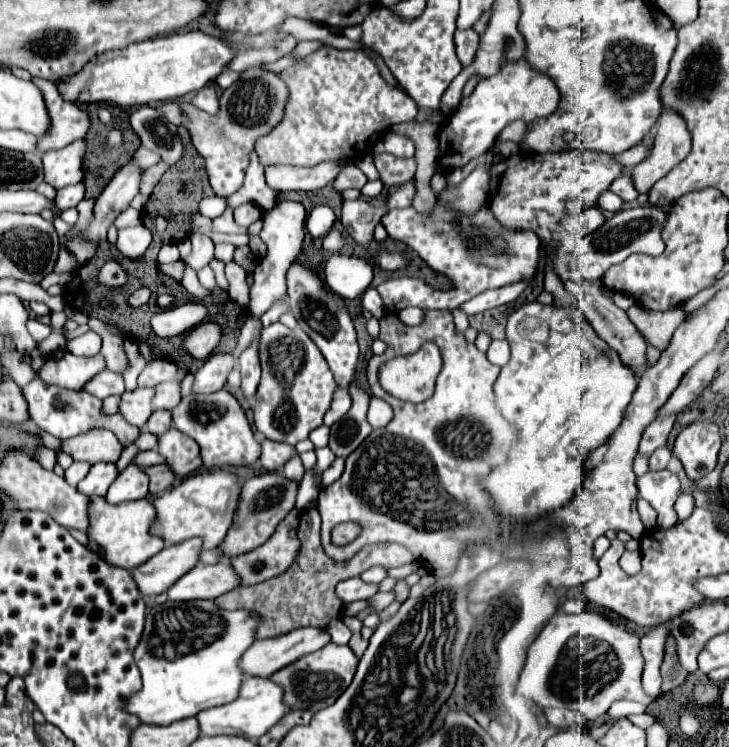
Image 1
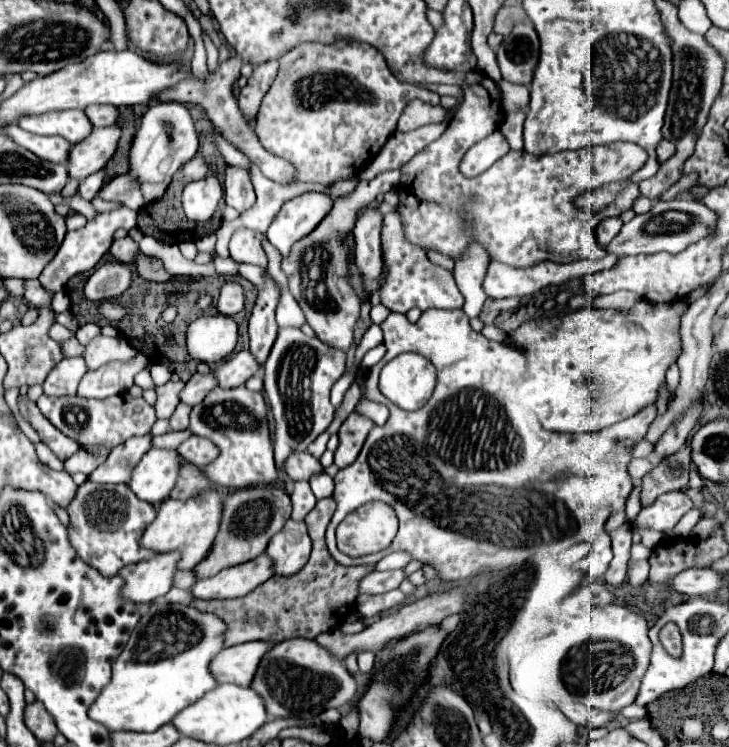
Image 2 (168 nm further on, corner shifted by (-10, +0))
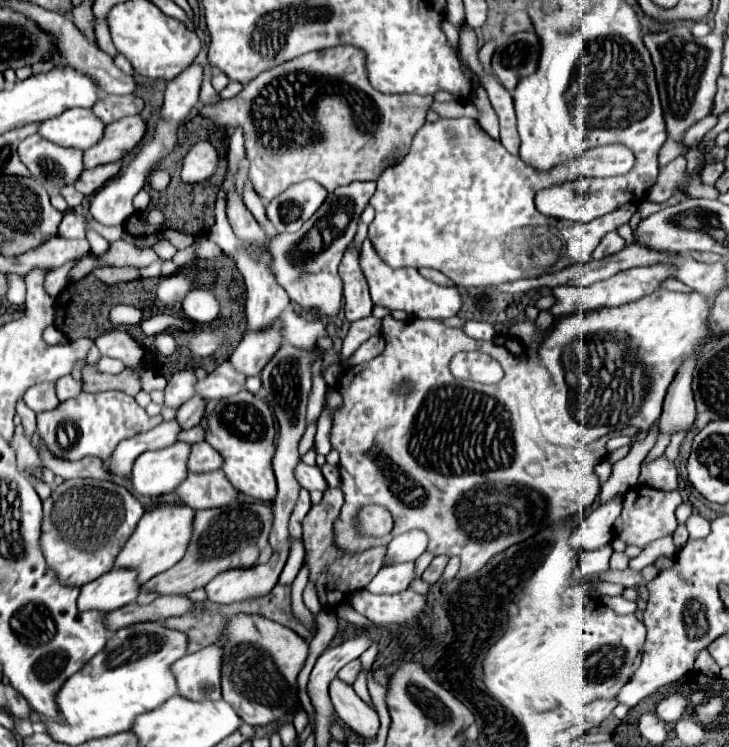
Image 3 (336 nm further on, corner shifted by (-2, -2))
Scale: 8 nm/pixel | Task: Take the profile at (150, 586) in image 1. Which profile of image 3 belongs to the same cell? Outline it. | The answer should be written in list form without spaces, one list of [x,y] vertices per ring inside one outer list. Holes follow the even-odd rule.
[[[112,569],[106,575],[98,577],[80,587],[78,611],[114,611],[132,603],[140,593],[136,583],[136,573],[126,569]]]

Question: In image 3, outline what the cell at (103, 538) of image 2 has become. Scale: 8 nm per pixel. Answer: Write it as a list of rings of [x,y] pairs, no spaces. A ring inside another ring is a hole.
[[[68,479],[54,487],[42,505],[42,555],[48,567],[58,575],[58,581],[70,587],[86,585],[108,573],[118,551],[144,515],[142,503],[126,487],[94,479]]]

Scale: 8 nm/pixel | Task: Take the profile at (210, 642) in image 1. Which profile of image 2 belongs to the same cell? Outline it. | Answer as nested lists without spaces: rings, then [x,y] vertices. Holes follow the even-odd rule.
[[[160,597],[160,599],[156,599],[156,601],[146,609],[146,613],[142,615],[142,619],[140,619],[138,627],[134,629],[134,633],[130,635],[130,641],[126,643],[122,655],[120,655],[120,657],[114,661],[114,665],[112,665],[112,681],[110,681],[110,685],[100,693],[98,701],[90,707],[88,715],[90,715],[94,721],[106,725],[110,731],[156,731],[158,727],[170,723],[170,721],[176,717],[176,713],[180,713],[182,709],[186,709],[186,705],[192,705],[194,701],[198,701],[198,697],[202,697],[202,693],[208,693],[210,689],[216,689],[216,687],[218,687],[218,681],[214,681],[214,675],[210,673],[210,661],[212,661],[218,653],[222,653],[224,647],[226,647],[226,623],[224,623],[222,619],[218,619],[218,617],[212,615],[212,613],[202,613],[202,611],[198,611],[198,609],[194,609],[194,605],[172,605],[172,603],[168,603],[164,597]]]

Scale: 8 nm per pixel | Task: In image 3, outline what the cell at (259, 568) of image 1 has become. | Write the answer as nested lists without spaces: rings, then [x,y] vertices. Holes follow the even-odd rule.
[[[290,541],[290,543],[292,543],[292,547],[290,547],[290,557],[282,571],[282,585],[292,585],[298,569],[304,563],[304,545],[300,541]]]

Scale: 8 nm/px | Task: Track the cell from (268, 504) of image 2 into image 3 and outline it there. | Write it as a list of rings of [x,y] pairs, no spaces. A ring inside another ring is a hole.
[[[236,501],[218,509],[196,511],[194,517],[194,537],[188,543],[188,551],[182,561],[178,561],[170,571],[156,575],[142,585],[142,591],[152,591],[158,595],[186,595],[194,589],[206,587],[214,575],[222,571],[252,567],[258,563],[258,555],[268,547],[268,533],[272,527],[272,509],[264,503]]]

